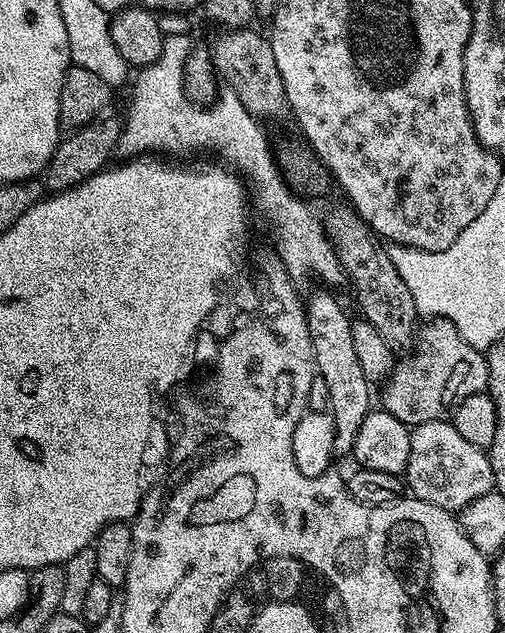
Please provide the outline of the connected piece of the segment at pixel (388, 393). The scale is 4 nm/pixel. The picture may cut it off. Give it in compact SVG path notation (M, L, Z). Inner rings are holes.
M428 319L415 334L414 351L393 364L382 388L384 390L378 393L379 400L380 397L384 400L382 408L404 425L415 427L442 421L451 418L462 399L487 390L488 363L485 354L471 346L452 322Z

